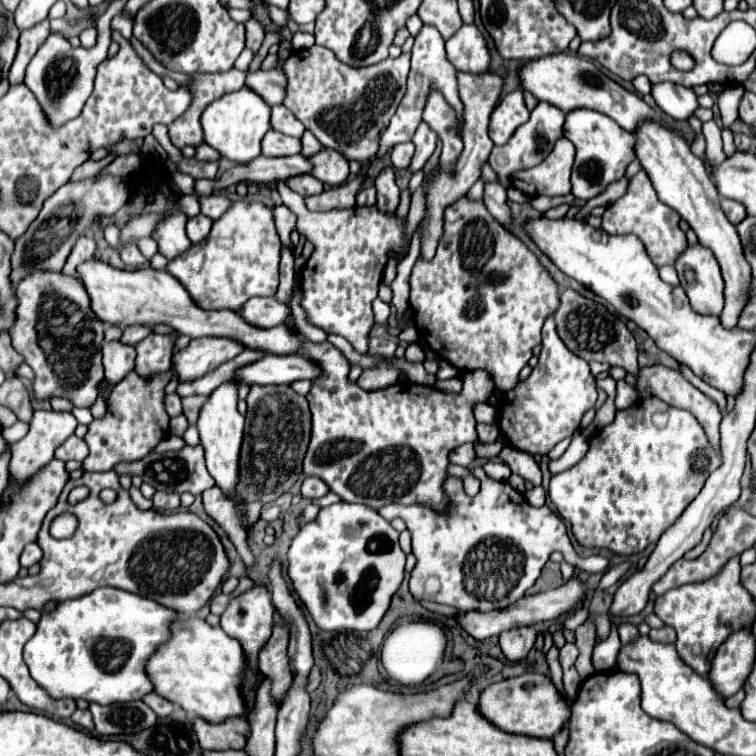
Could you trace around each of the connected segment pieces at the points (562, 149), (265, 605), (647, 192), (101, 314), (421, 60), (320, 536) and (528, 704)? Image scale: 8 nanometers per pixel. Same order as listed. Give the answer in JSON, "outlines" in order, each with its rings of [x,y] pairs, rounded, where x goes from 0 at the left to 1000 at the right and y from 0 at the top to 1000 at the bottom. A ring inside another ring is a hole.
{"outlines":[[[[739,183],[737,193],[726,204],[726,209],[721,209],[721,214],[716,214],[713,220],[705,220],[702,225],[687,225],[687,228],[676,230],[676,243],[681,249],[687,249],[689,254],[694,254],[697,259],[742,259],[742,257],[753,257],[755,254],[753,230],[755,230],[758,209],[761,209],[761,193],[750,183]]],[[[340,772],[337,778],[321,783],[319,788],[313,788],[311,794],[303,796],[300,807],[292,812],[292,831],[313,844],[327,865],[327,876],[329,876],[329,905],[335,902],[335,886],[340,886],[340,860],[345,860],[345,854],[351,852],[351,844],[356,844],[358,839],[358,828],[364,820],[364,802],[358,796],[358,786],[351,775]]],[[[848,225],[845,230],[840,230],[832,238],[827,259],[821,259],[816,267],[803,272],[803,278],[798,283],[798,304],[803,310],[819,310],[819,312],[840,310],[853,323],[856,339],[861,341],[861,347],[869,354],[893,352],[896,341],[909,328],[909,315],[906,315],[906,307],[898,302],[898,291],[901,291],[901,286],[890,275],[872,267],[869,257],[858,241],[858,233],[853,230],[853,225]]],[[[118,344],[104,352],[104,362],[112,381],[118,384],[123,413],[128,415],[128,421],[144,429],[160,429],[160,431],[221,429],[229,437],[247,442],[253,447],[269,447],[269,444],[306,447],[321,455],[324,460],[345,463],[345,466],[366,468],[366,471],[393,468],[401,460],[401,444],[382,431],[364,431],[351,437],[351,434],[327,429],[324,421],[319,421],[308,410],[266,410],[263,405],[255,402],[250,389],[242,384],[239,373],[224,365],[218,357],[187,354],[187,357],[165,360],[134,344]]],[[[560,34],[557,42],[549,50],[549,58],[546,58],[544,98],[541,98],[541,108],[538,108],[538,124],[530,132],[525,148],[520,151],[515,169],[504,180],[504,193],[501,193],[501,201],[493,206],[493,212],[507,209],[512,201],[517,201],[520,198],[520,188],[540,188],[545,185],[554,161],[557,161],[557,146],[562,142],[567,119],[573,119],[573,116],[586,122],[589,132],[602,146],[604,156],[612,159],[612,135],[607,132],[607,119],[604,119],[604,93],[599,93],[599,85],[591,82],[591,77],[589,77],[589,53],[583,50],[583,45],[581,45],[581,40],[575,34]]],[[[448,664],[425,672],[419,685],[398,696],[382,725],[380,759],[388,780],[409,807],[414,823],[425,833],[496,833],[509,815],[520,786],[528,780],[536,762],[536,730],[528,722],[528,704],[504,680],[488,669]]],[[[692,892],[649,905],[636,918],[634,934],[636,944],[642,944],[642,950],[655,960],[663,960],[663,966],[713,976],[731,976],[753,958],[755,950],[755,934],[750,934],[747,921],[737,913],[731,899],[718,892]]]]}

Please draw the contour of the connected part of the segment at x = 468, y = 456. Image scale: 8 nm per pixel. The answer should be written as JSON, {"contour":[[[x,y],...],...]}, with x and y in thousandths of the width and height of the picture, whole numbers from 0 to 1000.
{"contour":[[[610,587],[602,595],[597,595],[594,601],[594,611],[597,614],[607,614],[607,616],[620,616],[628,608],[628,595],[626,587]]]}

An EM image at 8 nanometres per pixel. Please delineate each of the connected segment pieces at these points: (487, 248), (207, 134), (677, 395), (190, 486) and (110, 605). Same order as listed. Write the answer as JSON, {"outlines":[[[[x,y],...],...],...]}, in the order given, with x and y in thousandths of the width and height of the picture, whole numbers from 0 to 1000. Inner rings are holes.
{"outlines":[[[[618,259],[599,267],[597,272],[589,275],[589,286],[586,286],[586,312],[581,315],[583,320],[578,323],[578,333],[570,344],[557,344],[552,341],[549,352],[546,352],[546,360],[544,360],[544,397],[541,397],[541,405],[546,407],[549,413],[549,431],[554,437],[554,444],[570,458],[570,463],[591,476],[594,481],[599,481],[604,489],[615,492],[615,489],[631,489],[631,487],[639,487],[639,489],[647,489],[647,495],[652,495],[652,503],[655,503],[655,511],[657,516],[679,516],[684,508],[687,508],[687,492],[689,487],[700,479],[700,474],[705,471],[705,460],[716,452],[716,434],[718,434],[718,426],[721,421],[737,410],[739,405],[739,378],[734,376],[734,370],[726,365],[726,360],[713,349],[710,339],[684,315],[679,312],[676,307],[671,307],[649,283],[647,278],[642,275],[639,265],[620,265]]],[[[321,114],[321,119],[313,119],[308,124],[298,124],[290,132],[279,135],[269,151],[266,151],[266,167],[269,167],[269,183],[271,190],[284,196],[295,209],[308,214],[332,214],[337,206],[345,204],[345,185],[356,167],[358,146],[351,138],[345,127],[340,127],[335,119]]],[[[874,481],[848,487],[848,503],[843,503],[843,508],[845,508],[845,513],[853,513],[853,516],[858,516],[864,524],[869,524],[869,526],[874,526],[877,532],[882,532],[885,537],[911,542],[911,545],[922,553],[922,558],[930,563],[930,569],[933,569],[933,574],[935,574],[940,590],[948,595],[948,590],[951,590],[954,542],[951,542],[951,537],[948,537],[938,524],[933,524],[933,521],[925,519],[917,508],[911,508],[896,489],[888,489],[888,487],[874,484]]],[[[245,590],[242,595],[218,598],[218,601],[202,598],[187,608],[179,608],[179,611],[160,611],[149,622],[157,630],[165,630],[165,627],[168,630],[187,630],[189,638],[200,640],[205,648],[221,648],[221,651],[234,651],[234,653],[253,651],[261,656],[284,640],[282,630],[276,630],[276,622],[271,616],[271,603],[269,603],[266,590]]],[[[128,778],[110,791],[78,796],[70,810],[57,812],[49,825],[46,841],[33,852],[30,870],[44,899],[67,923],[112,923],[115,929],[134,931],[187,926],[192,918],[200,918],[205,913],[200,897],[192,892],[194,873],[210,860],[213,852],[226,847],[226,825],[237,815],[237,810],[176,783],[155,778]]]]}

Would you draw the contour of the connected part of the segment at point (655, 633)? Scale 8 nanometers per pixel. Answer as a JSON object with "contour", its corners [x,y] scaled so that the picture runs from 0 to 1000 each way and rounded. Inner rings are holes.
{"contour":[[[880,828],[874,833],[861,833],[858,844],[864,844],[864,849],[874,849],[874,852],[893,852],[893,839],[890,839],[890,833],[885,833],[885,828]]]}

